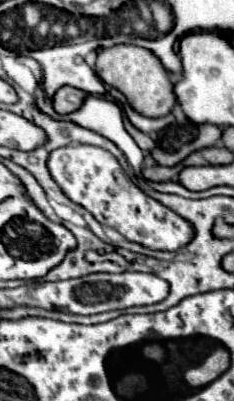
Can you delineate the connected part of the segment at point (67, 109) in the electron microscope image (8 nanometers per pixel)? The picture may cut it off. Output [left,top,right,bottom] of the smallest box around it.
[53,87,85,115]

